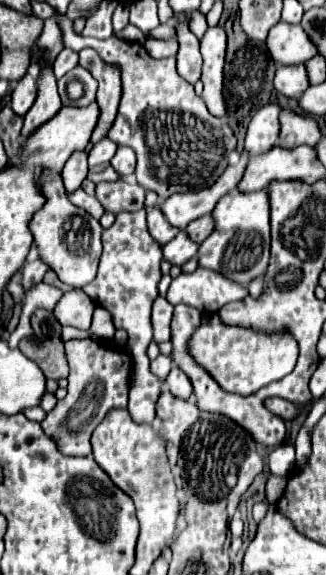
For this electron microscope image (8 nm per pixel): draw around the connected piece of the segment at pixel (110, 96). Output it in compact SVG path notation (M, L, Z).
M92 48L80 50L80 66L86 68L98 82L96 102L100 106L100 120L98 120L98 126L92 134L92 142L98 142L108 134L108 130L110 130L110 126L116 118L118 102L120 102L120 96L122 96L120 68L100 60L96 50L92 50Z

